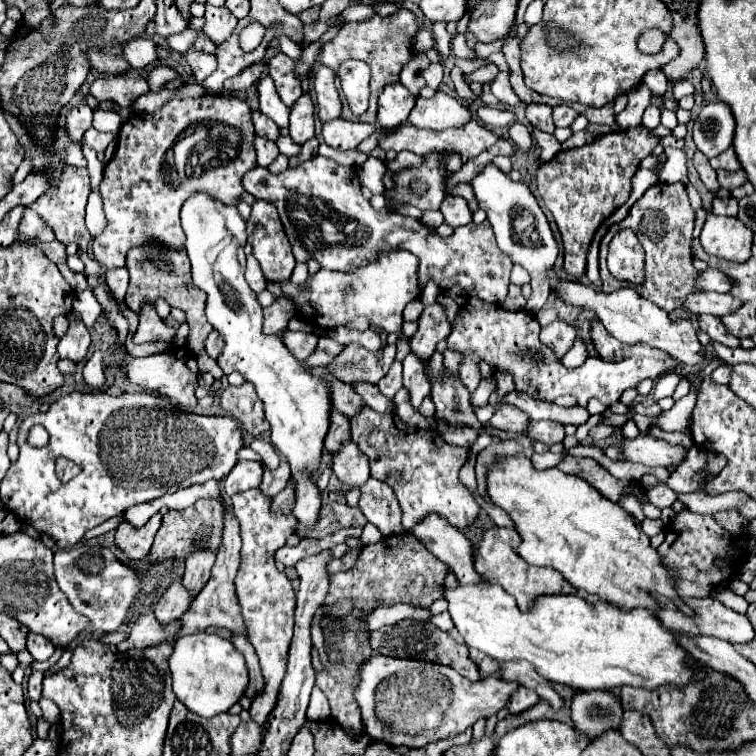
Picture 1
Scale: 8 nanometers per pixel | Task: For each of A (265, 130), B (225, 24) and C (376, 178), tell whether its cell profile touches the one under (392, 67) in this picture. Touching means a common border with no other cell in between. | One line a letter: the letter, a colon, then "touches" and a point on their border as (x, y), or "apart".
A: apart
B: apart
C: apart

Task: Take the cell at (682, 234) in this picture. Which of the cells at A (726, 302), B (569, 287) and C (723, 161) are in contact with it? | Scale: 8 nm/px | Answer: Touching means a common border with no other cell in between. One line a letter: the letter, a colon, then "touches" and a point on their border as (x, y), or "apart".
A: touches (687, 295)
B: touches (639, 294)
C: apart

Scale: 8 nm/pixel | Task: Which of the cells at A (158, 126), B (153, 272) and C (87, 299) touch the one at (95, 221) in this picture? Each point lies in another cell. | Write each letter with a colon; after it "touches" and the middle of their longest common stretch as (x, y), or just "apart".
A: touches (103, 212)
B: apart
C: apart

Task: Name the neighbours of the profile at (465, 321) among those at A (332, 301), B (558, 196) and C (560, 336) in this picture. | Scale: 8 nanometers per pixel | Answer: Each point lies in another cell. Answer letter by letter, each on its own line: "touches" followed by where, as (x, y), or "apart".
A: apart
B: apart
C: touches (547, 345)

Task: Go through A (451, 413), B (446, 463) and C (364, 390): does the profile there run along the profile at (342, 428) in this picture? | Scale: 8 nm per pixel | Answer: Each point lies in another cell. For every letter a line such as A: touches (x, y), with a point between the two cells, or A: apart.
A: apart
B: touches (350, 428)
C: apart

